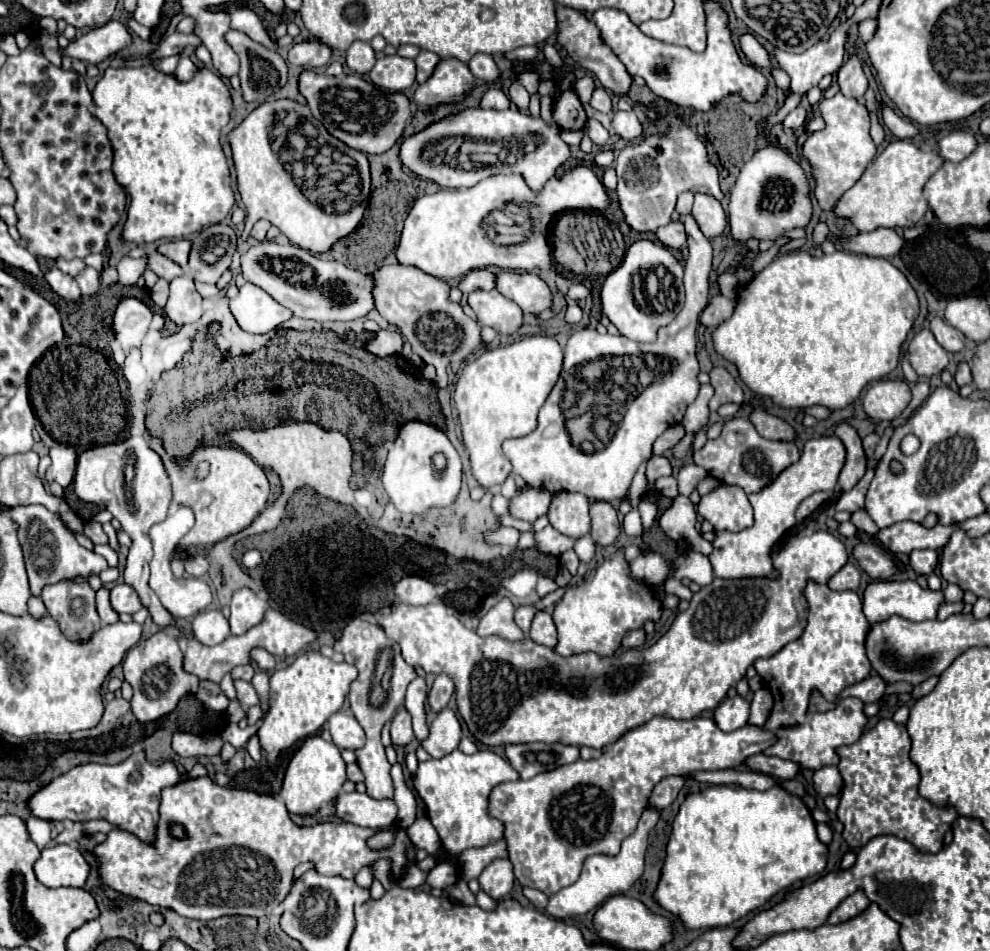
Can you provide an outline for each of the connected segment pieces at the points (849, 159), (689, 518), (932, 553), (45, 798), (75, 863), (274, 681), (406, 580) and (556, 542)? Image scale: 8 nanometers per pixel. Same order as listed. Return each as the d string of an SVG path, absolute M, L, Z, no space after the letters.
M840 84L840 92L834 98L820 102L820 112L826 128L822 132L814 132L802 148L804 156L814 168L816 198L822 210L832 210L840 196L856 184L856 180L876 156L876 144L870 138L870 116L866 108L854 100L864 94L859 94L843 84Z
M676 496L672 506L662 514L660 526L672 540L690 542L692 550L696 550L700 554L710 554L712 552L712 544L706 542L696 530L696 512L692 508L690 498Z
M914 550L914 552L910 554L910 564L912 564L912 568L914 568L918 574L928 576L928 574L932 574L932 572L936 570L938 558L940 558L940 556L938 556L936 550Z
M145 752L130 756L126 762L116 766L102 764L80 764L70 772L54 778L46 788L38 790L28 806L34 816L44 820L108 820L118 830L126 830L146 844L156 844L156 826L160 820L160 792L162 788L174 786L180 774L172 762L152 764L146 760Z
M58 844L42 850L42 856L34 864L34 870L36 878L48 888L84 886L90 874L90 864L78 848Z
M306 650L292 666L276 670L270 676L270 712L258 730L260 744L266 752L280 752L294 742L314 736L326 720L344 706L350 684L356 680L358 670L348 662L332 662L320 650Z
M404 576L396 584L396 596L412 606L430 604L437 596L436 585L420 576Z
M546 526L540 532L534 532L536 538L536 550L544 552L544 554L552 554L552 556L560 556L562 552L570 550L574 546L574 540L556 532L552 526Z

